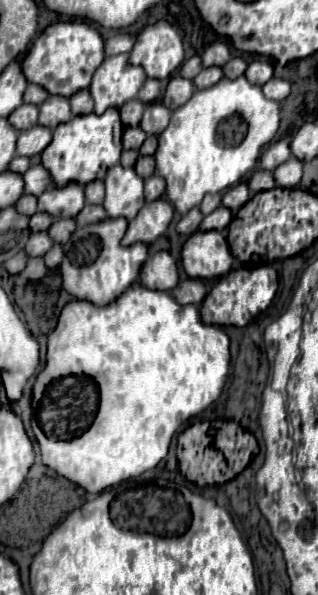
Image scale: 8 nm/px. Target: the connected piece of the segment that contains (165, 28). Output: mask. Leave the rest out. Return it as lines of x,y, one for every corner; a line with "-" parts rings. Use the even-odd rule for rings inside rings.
160,20
146,27
138,41
144,43
142,67
148,77
168,79
184,61
184,47
175,25

